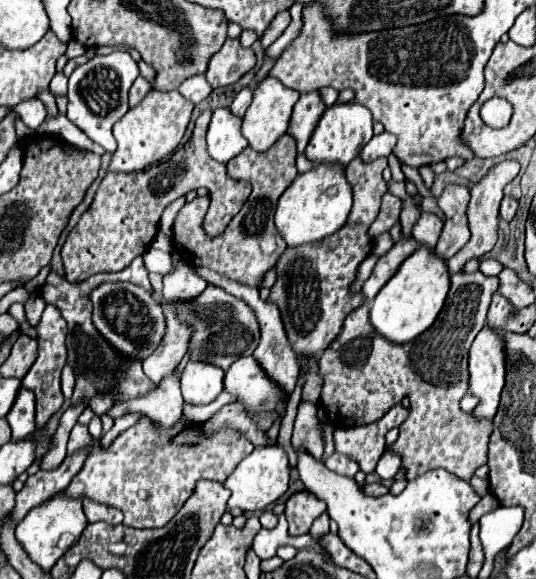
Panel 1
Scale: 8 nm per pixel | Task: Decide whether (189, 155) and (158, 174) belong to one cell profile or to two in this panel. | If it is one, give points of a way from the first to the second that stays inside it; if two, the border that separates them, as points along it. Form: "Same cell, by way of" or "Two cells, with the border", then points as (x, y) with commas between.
Same cell, by way of (173, 163)

